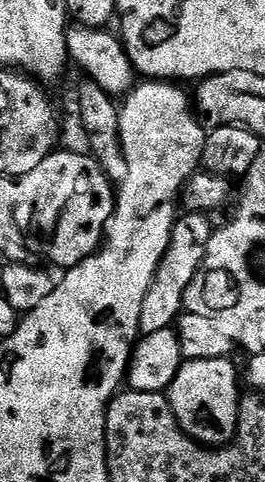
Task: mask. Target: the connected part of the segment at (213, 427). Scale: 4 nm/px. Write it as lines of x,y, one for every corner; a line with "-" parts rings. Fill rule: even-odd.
231,357
214,360
186,360
178,368
178,376
169,384
166,391
168,403
172,405
174,416
181,428
199,446
219,448
227,446
236,436
240,423
240,399
242,374
236,371

